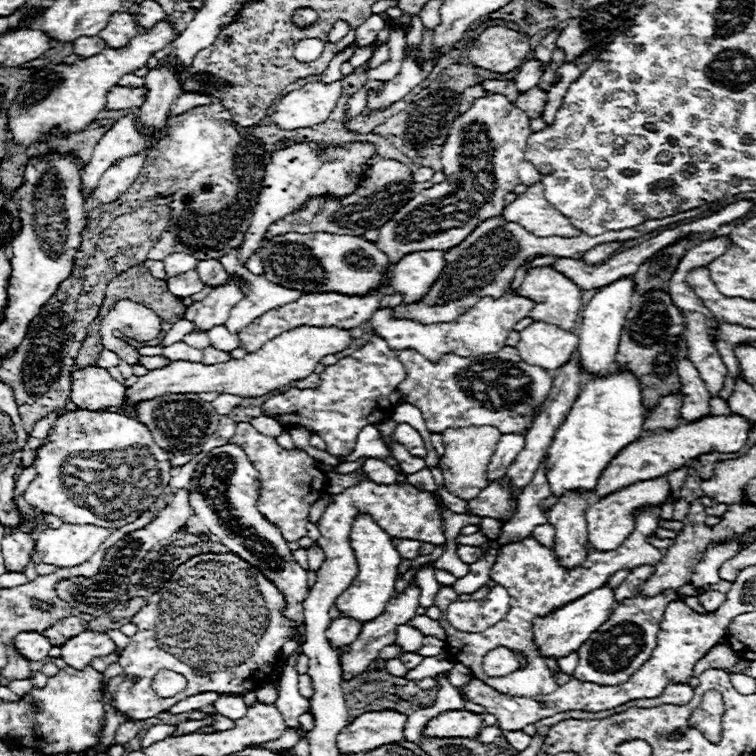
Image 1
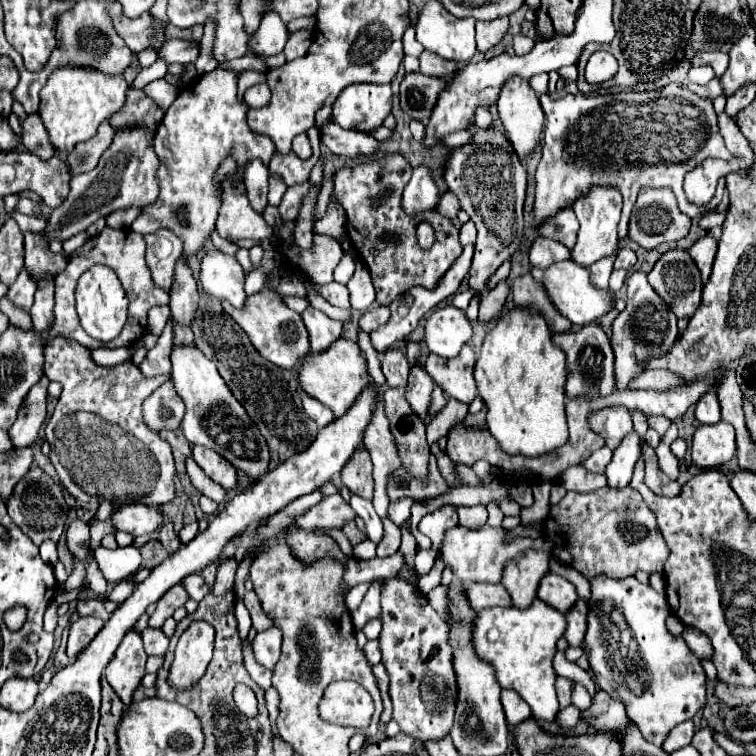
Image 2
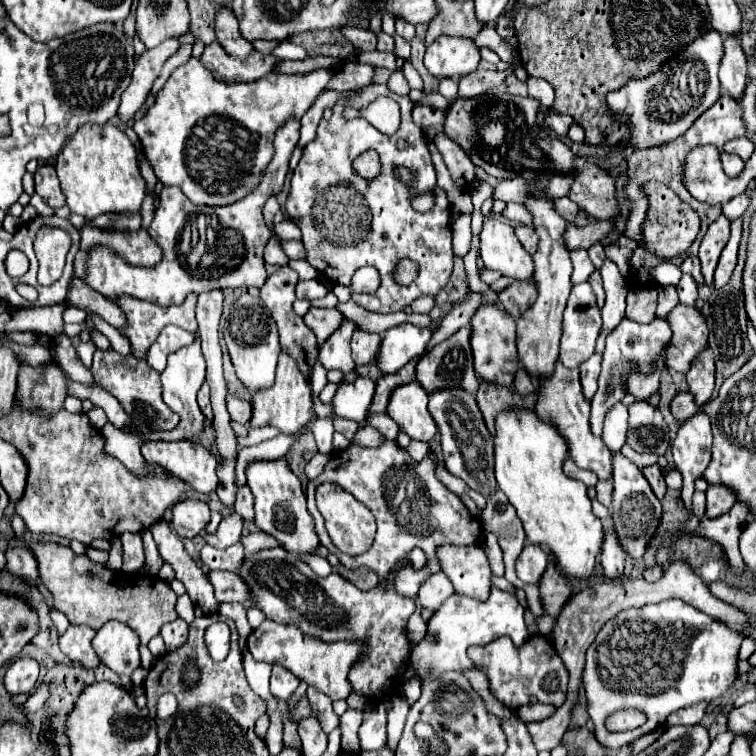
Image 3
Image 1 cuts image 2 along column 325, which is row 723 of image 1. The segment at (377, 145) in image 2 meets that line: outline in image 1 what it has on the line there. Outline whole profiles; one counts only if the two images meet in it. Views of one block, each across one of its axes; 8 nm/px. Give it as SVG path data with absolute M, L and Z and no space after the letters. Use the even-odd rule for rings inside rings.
M128 720L126 724L122 724L122 726L118 728L113 745L126 744L126 742L132 740L142 728L144 728L144 720Z

